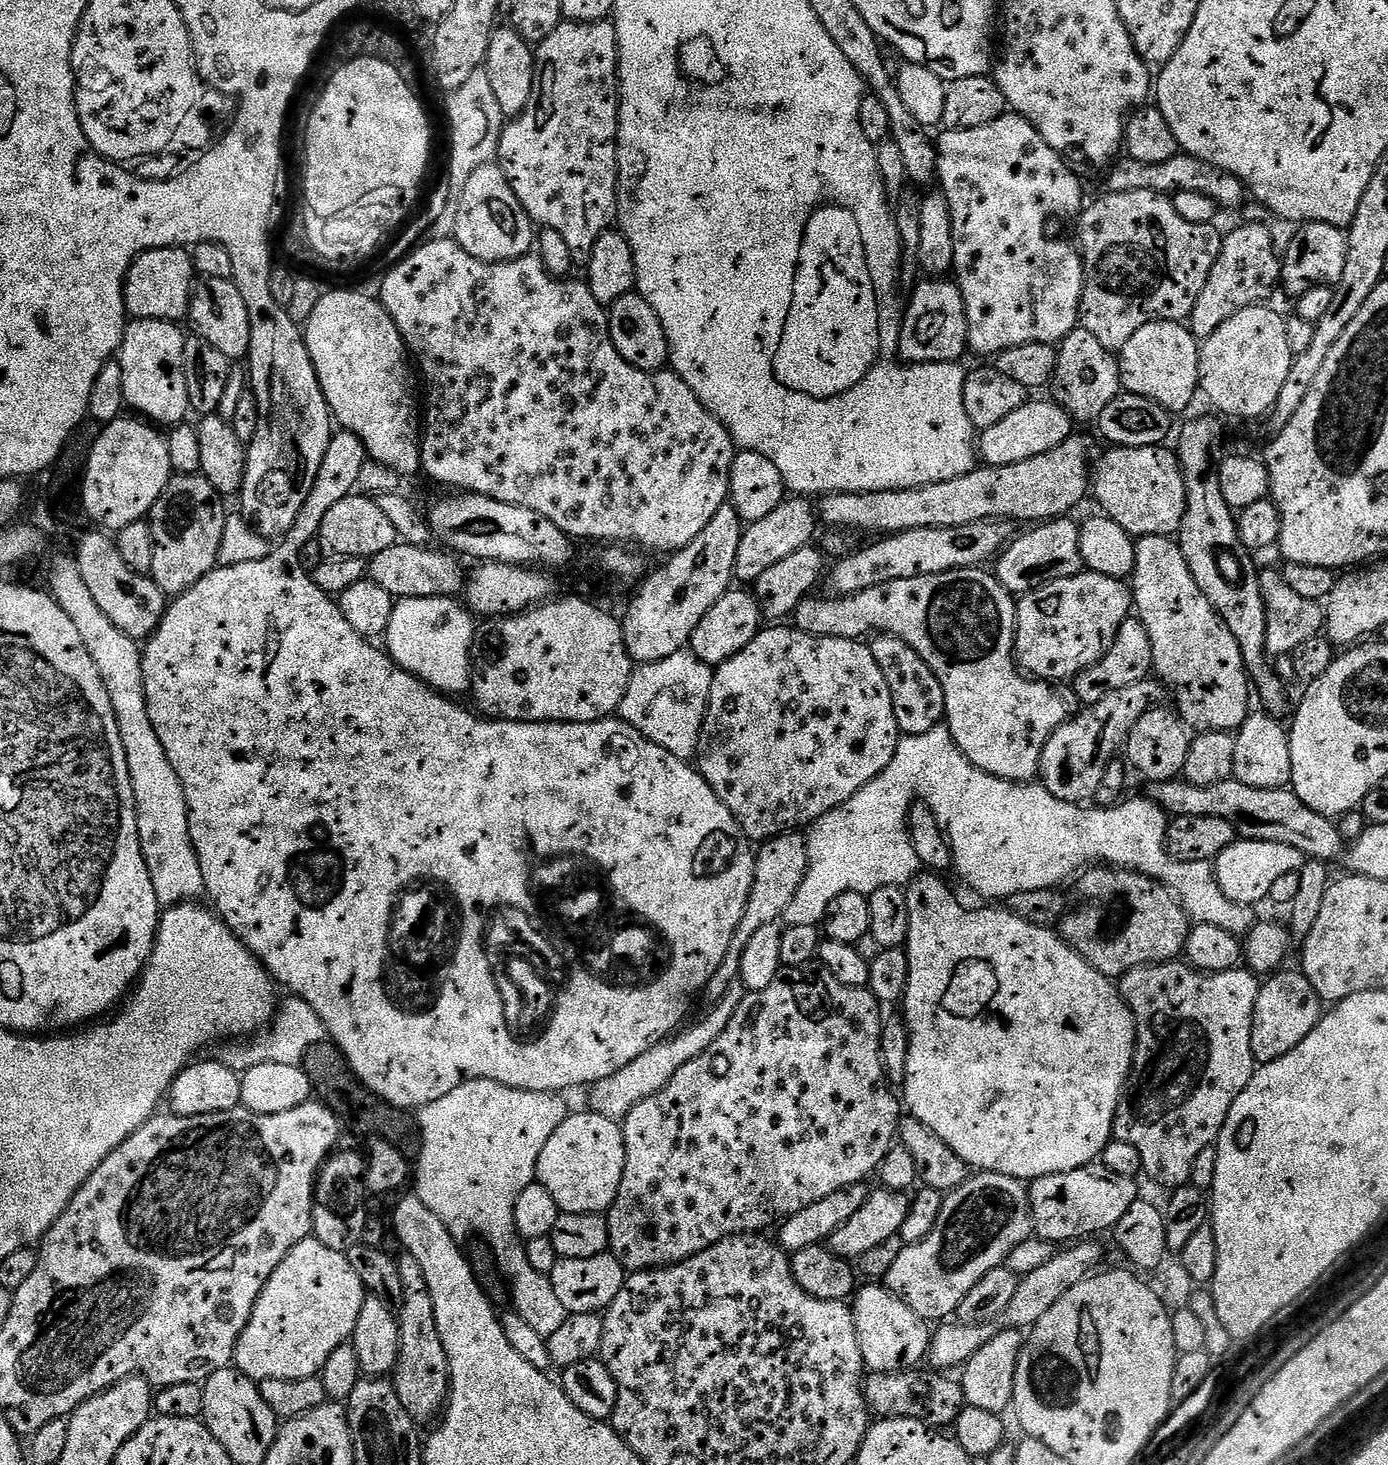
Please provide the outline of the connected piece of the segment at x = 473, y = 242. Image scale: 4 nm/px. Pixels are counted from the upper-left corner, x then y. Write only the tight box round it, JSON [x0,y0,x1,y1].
[454,163,533,264]

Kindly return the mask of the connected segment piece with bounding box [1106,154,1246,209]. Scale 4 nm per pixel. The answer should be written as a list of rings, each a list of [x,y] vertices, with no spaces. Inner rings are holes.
[[[1178,154],[1174,158],[1166,158],[1166,162],[1158,164],[1143,164],[1131,158],[1120,158],[1111,165],[1108,174],[1108,186],[1106,186],[1108,192],[1150,190],[1151,192],[1165,194],[1198,193],[1213,200],[1221,209],[1234,207],[1235,204],[1241,202],[1243,196],[1246,196],[1244,185],[1238,178],[1234,178],[1234,174],[1224,172],[1212,163],[1202,162],[1197,156],[1187,154]]]

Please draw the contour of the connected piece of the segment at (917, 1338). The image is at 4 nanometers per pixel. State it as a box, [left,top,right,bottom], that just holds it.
[850,1282,933,1372]

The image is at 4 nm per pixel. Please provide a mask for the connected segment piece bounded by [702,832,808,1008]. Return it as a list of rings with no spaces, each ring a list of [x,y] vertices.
[[[787,832],[779,836],[772,837],[765,841],[755,853],[755,874],[754,882],[751,884],[750,898],[747,900],[746,910],[738,927],[734,930],[734,935],[730,938],[729,949],[726,950],[726,957],[722,960],[721,966],[711,975],[710,982],[704,987],[702,1000],[705,1000],[707,1007],[713,1007],[722,1000],[732,982],[739,979],[742,974],[741,960],[744,952],[750,944],[750,939],[754,934],[773,925],[782,915],[793,900],[802,878],[807,872],[808,850],[805,837],[798,832]]]

